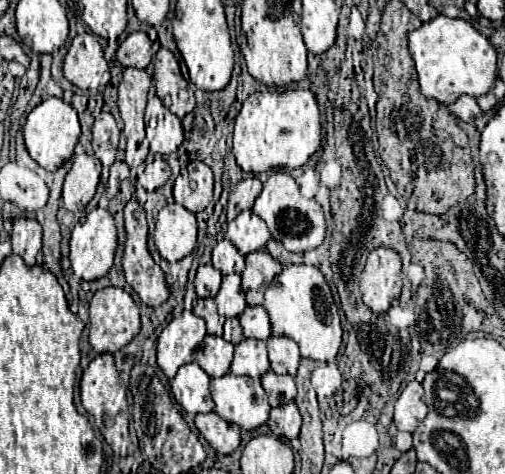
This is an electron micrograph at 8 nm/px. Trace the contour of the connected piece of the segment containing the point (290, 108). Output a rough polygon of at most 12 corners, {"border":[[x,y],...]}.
{"border":[[312,90],[250,94],[232,154],[246,172],[304,166],[320,146]]}

